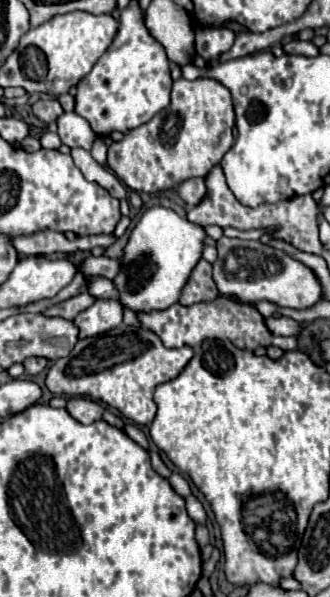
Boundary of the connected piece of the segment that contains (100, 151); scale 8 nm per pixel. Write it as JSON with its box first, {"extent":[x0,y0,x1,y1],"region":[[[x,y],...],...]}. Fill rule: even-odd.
{"extent":[90,139,108,167],"region":[[[96,139],[94,145],[92,145],[92,151],[90,151],[92,157],[94,157],[102,167],[106,167],[106,149],[108,149],[108,147],[106,147],[100,139]]]}

